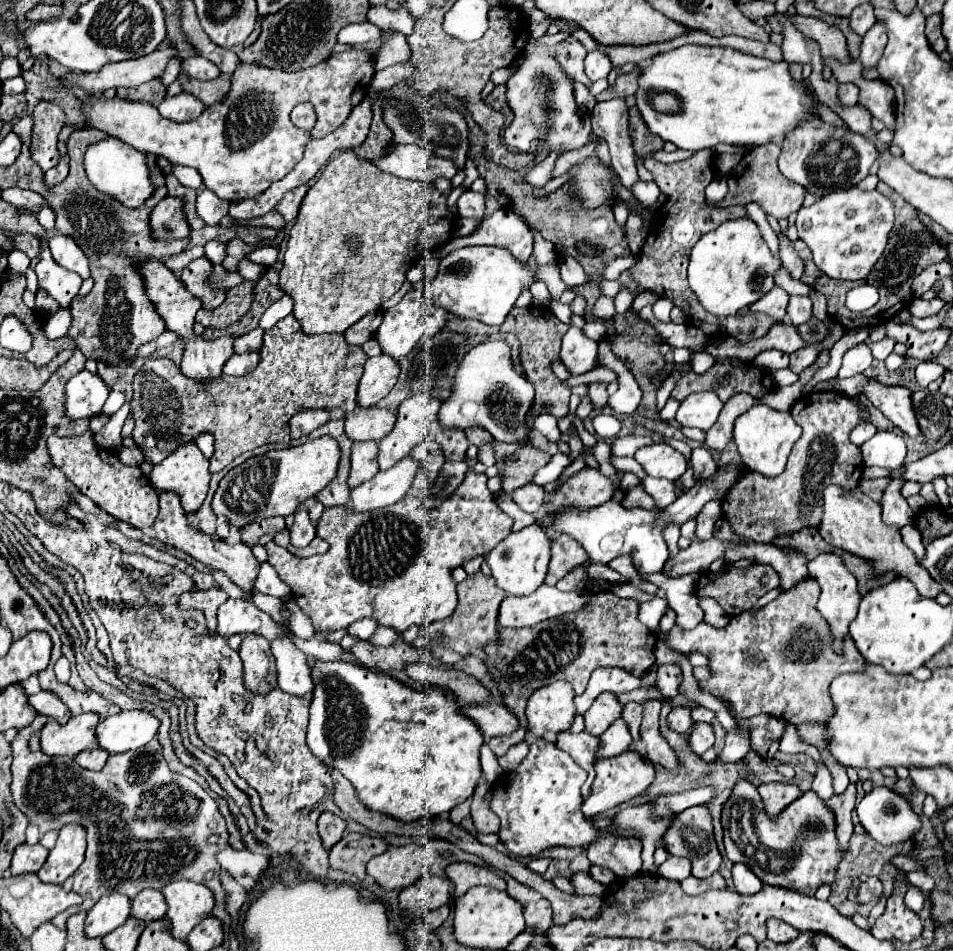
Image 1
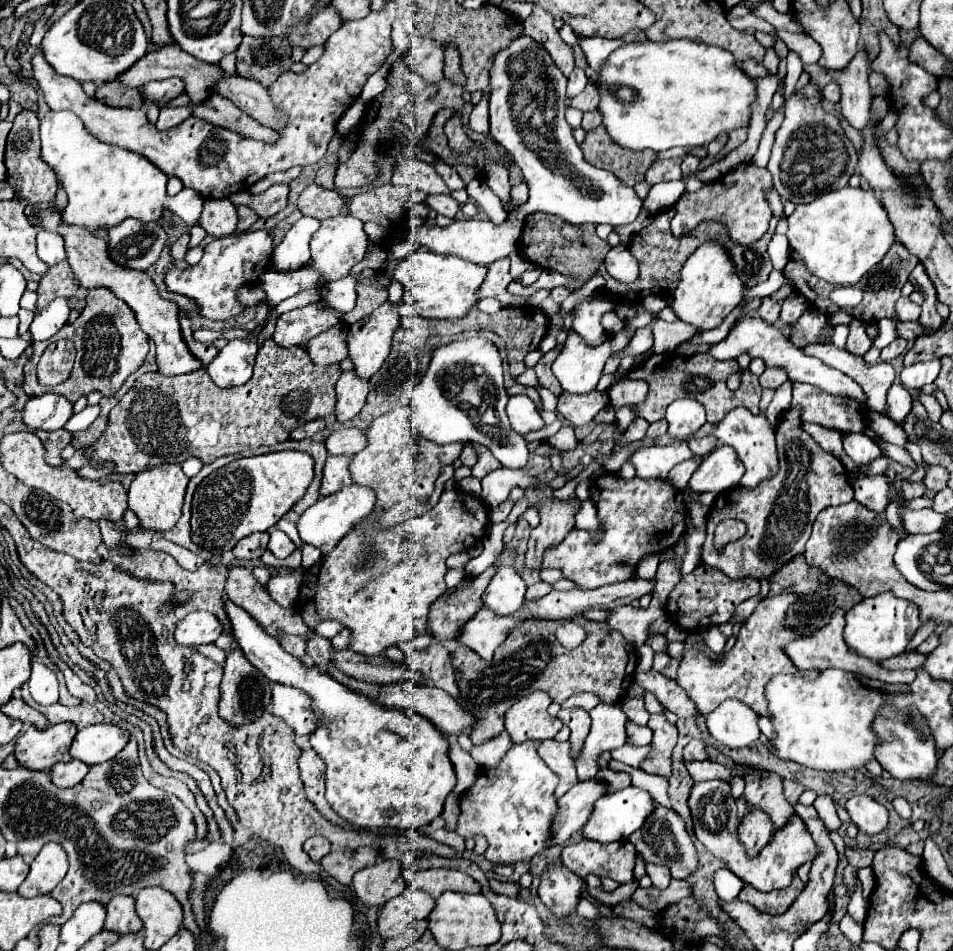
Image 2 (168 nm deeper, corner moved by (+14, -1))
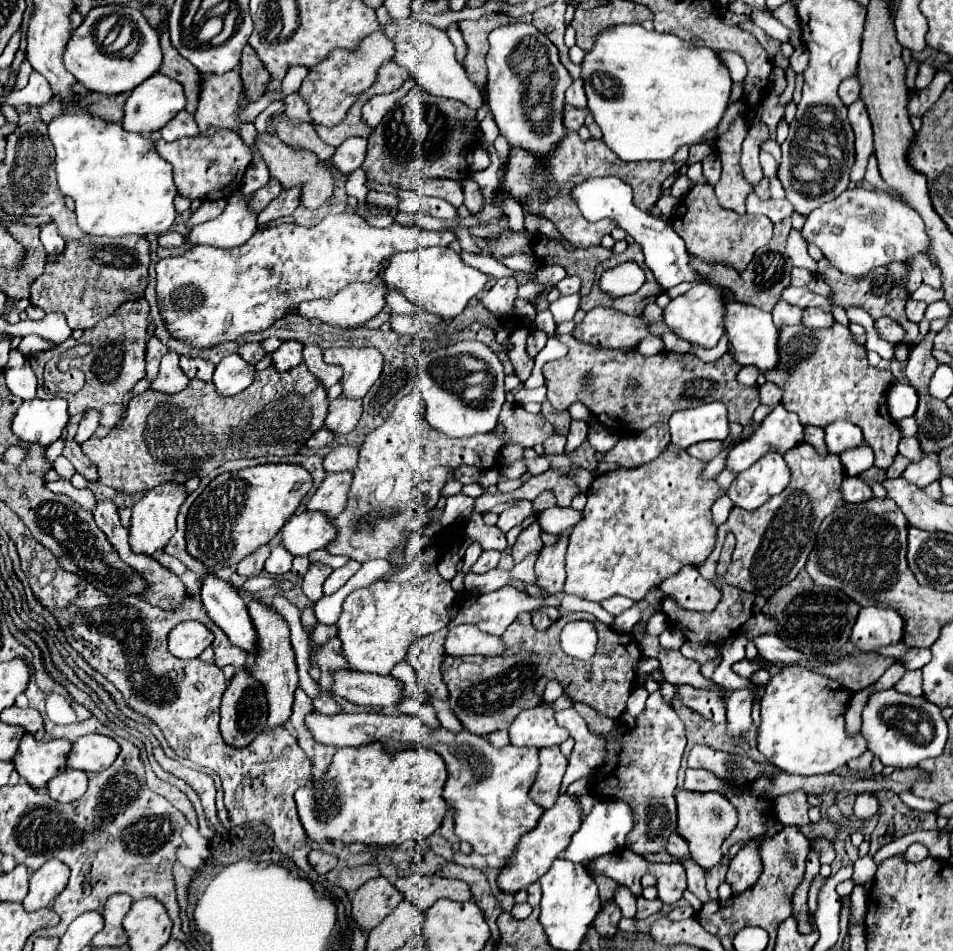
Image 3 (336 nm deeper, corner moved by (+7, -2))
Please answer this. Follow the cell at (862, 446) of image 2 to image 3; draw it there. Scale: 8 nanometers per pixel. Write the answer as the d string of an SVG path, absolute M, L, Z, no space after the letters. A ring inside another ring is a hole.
M837 420L825 428L825 442L831 454L841 454L849 448L855 448L857 444L863 444L863 432L845 420Z

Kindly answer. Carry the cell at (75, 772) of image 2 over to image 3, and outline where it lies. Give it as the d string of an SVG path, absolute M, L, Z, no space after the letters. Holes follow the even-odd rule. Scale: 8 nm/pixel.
M67 768L63 774L59 774L53 780L49 780L47 790L49 790L53 800L73 802L73 800L77 800L77 798L81 798L85 794L87 782L89 782L89 778L87 778L85 772Z

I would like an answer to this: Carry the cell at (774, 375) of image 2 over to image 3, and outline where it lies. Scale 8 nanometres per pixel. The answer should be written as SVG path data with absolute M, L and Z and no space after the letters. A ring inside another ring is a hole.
M765 382L761 386L761 404L767 404L767 406L773 408L773 406L777 406L781 402L781 396L783 396L783 392L781 392L781 388L777 384Z

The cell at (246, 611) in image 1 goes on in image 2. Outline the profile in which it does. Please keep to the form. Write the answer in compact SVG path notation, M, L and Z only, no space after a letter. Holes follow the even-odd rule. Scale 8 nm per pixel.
M192 611L176 623L174 639L180 647L198 647L214 643L222 635L220 621L208 611Z

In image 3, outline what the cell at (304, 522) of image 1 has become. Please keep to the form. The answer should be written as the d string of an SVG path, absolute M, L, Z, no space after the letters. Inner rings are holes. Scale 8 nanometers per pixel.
M277 542L271 550L269 560L265 562L265 570L269 574L287 574L291 570L291 562L293 562L293 554L285 552L285 548L281 548L281 542Z

